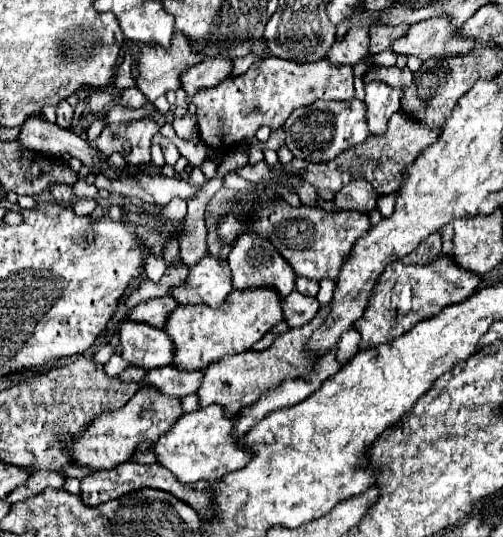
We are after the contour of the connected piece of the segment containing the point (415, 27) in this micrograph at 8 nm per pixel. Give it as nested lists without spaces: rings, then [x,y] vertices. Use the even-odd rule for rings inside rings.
[[[431,18],[411,24],[407,32],[391,44],[391,52],[403,56],[417,56],[423,62],[437,56],[461,56],[471,48],[473,42],[457,38],[457,32],[449,26],[449,18]]]

